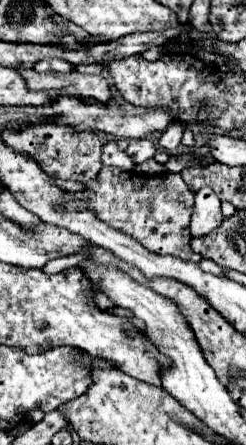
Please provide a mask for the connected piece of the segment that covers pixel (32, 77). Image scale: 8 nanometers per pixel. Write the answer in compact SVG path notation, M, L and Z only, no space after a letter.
M20 69L24 75L28 89L32 91L50 91L72 95L78 99L92 97L100 103L108 103L114 95L108 81L100 75L82 75L78 71L72 73L36 73L34 69Z

